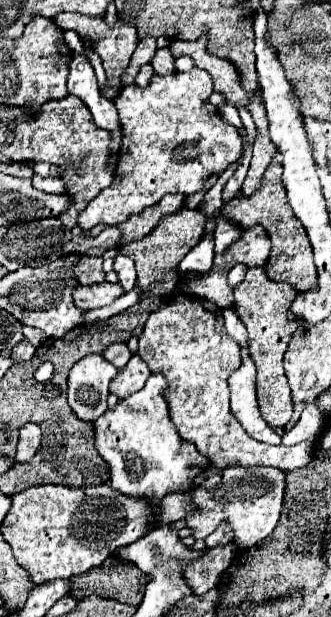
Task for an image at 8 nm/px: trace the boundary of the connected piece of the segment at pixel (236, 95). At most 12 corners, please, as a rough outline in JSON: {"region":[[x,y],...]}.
{"region":[[208,35],[173,40],[174,58],[188,55],[212,75],[228,105],[248,109],[250,95],[230,61],[207,51]]}

